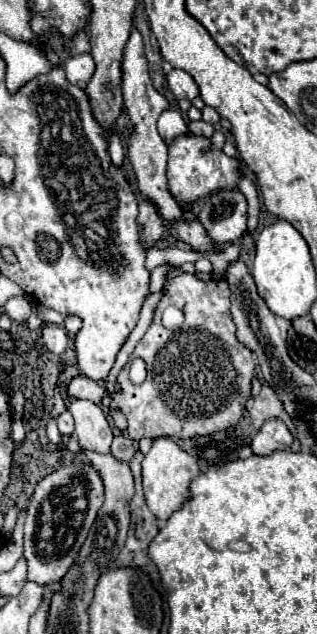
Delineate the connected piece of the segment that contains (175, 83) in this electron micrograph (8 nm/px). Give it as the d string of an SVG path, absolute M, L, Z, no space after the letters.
M171 70L167 74L167 86L175 94L177 100L181 100L181 98L193 100L195 96L199 96L199 88L197 88L195 80L183 70Z

